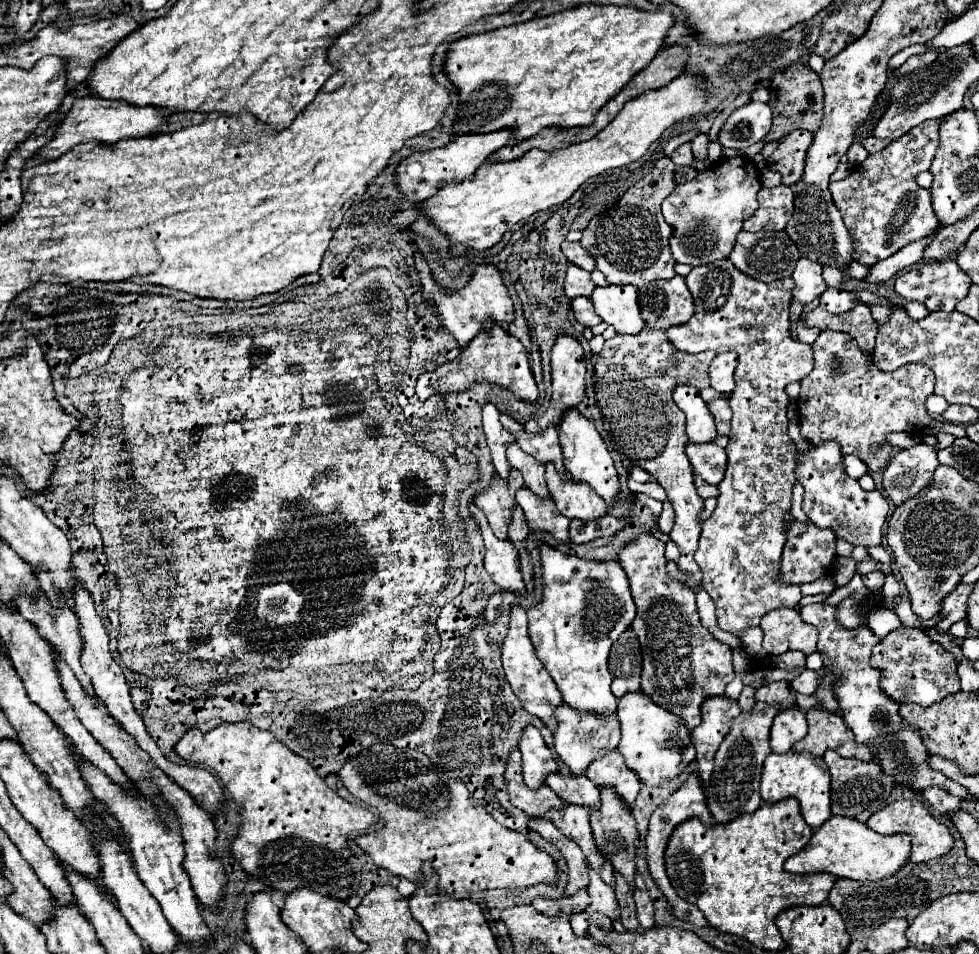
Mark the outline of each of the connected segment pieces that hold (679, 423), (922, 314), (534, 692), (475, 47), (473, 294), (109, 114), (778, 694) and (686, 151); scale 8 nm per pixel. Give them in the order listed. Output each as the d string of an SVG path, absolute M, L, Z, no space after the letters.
M674 276L672 280L654 280L642 286L638 290L638 304L646 328L636 336L616 334L614 338L604 342L604 350L596 356L594 364L594 394L596 404L610 426L610 436L618 450L622 450L620 454L650 472L666 490L676 514L670 540L676 542L682 554L676 564L680 566L680 570L688 572L686 584L694 588L700 586L702 580L700 568L694 562L694 552L698 548L698 536L702 530L698 512L702 510L704 500L696 492L692 464L686 458L686 418L682 416L682 410L672 402L672 392L680 384L694 386L696 390L710 388L708 366L717 353L707 351L688 354L678 350L666 338L668 328L686 324L694 314L692 296L682 276Z
M908 302L906 304L906 312L910 314L912 320L918 320L918 318L926 318L930 314L930 310L922 304L922 302Z
M512 606L510 608L510 622L508 622L508 634L502 644L502 666L506 672L506 680L512 686L512 692L518 696L522 702L522 708L528 710L530 714L538 716L550 730L556 728L554 720L554 708L562 702L562 696L558 694L558 688L554 680L550 680L550 674L542 668L542 662L536 656L536 650L532 646L532 640L528 636L528 620L526 620L526 610L522 606Z
M580 4L550 16L472 34L448 44L446 72L460 90L458 120L454 134L478 134L500 128L514 128L514 140L520 142L548 126L588 126L596 112L616 96L622 86L650 64L662 48L674 16L664 10L646 12L634 6Z
M422 252L414 254L414 266L420 276L422 294L432 296L432 302L438 310L438 320L458 340L460 346L466 346L470 342L470 338L474 338L482 328L488 328L490 322L504 322L504 320L512 322L514 320L514 306L506 292L506 286L502 284L502 276L496 266L478 264L474 268L472 278L466 282L466 286L462 290L448 290L442 284L438 284L436 278L432 276L428 260L424 258Z
M86 94L82 98L76 98L70 112L64 114L64 120L60 120L52 140L44 144L34 158L38 160L56 160L68 148L74 148L80 142L104 142L104 144L116 144L122 138L142 138L142 136L152 136L160 132L162 124L166 122L166 112L158 106L134 106L124 100L104 100L94 94Z
M780 680L780 682L770 682L770 684L762 686L762 688L758 688L756 700L766 702L766 704L776 702L778 708L790 708L790 704L796 706L796 700L794 700L788 692L790 692L788 682L784 682L784 680Z
M682 144L674 154L672 154L672 162L678 164L678 166L690 166L694 162L694 156L692 156L692 150L690 150L690 144Z

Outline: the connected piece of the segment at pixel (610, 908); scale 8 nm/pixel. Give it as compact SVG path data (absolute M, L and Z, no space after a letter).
M588 866L588 876L590 876L590 884L588 884L588 894L590 894L590 904L588 910L590 912L602 912L612 920L620 918L618 912L618 902L614 898L614 890L602 882L602 878Z

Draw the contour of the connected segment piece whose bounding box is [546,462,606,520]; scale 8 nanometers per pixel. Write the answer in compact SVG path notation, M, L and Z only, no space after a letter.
M546 462L546 482L558 510L566 518L592 520L606 514L606 502L586 482L572 480L568 474L564 478L552 462Z

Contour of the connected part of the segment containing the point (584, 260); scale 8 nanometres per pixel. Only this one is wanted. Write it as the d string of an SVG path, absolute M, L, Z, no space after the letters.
M564 242L564 244L562 244L562 252L564 252L564 256L566 256L572 264L578 264L580 268L584 268L584 270L588 270L588 272L592 272L592 270L596 268L594 258L592 258L578 242L576 242L576 244Z

